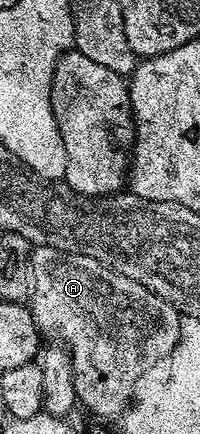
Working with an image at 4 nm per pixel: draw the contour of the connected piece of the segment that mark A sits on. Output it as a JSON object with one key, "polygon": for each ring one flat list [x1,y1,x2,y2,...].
{"polygon":[[35,246,29,263,29,309,40,335,58,340,71,356,75,397,80,407,92,410,99,418,123,413,132,401,139,377,157,360,167,358,179,339,181,315,149,288,113,272,89,256,70,254,57,248]]}

